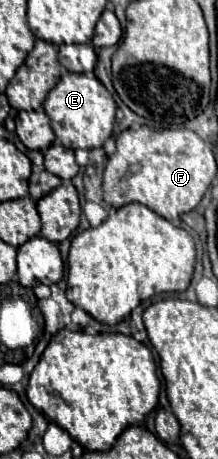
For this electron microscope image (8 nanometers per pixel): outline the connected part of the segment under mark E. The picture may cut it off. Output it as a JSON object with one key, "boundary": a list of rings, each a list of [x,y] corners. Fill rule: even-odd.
{"boundary":[[[64,73],[58,85],[50,91],[44,101],[44,111],[50,117],[50,125],[56,139],[70,149],[94,149],[102,147],[104,141],[114,131],[116,103],[108,89],[94,77],[86,73]]]}

